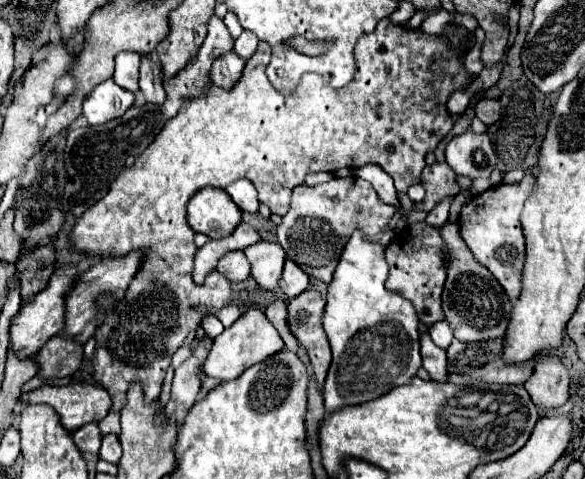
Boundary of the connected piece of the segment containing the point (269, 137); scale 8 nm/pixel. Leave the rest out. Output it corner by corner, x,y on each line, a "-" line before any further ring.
381,19
375,31
357,39
353,49
357,73
345,87
333,89
325,77
317,73
305,73
293,93
283,95
267,79
265,69
271,61
271,49
267,43
261,41
257,51
247,59
243,75
237,85
233,85
233,89
227,91
211,85
205,95
181,105
179,113
165,123
161,133
135,159
135,163
115,177
107,195
77,221
69,237
73,249
85,251
89,259
105,257
109,251
113,251
115,255
125,255
137,249
145,251
143,267
131,281
125,299
119,301
115,309
111,297
101,299
101,305
107,307
107,317
113,317
113,323
111,319
107,319
95,333
95,379
109,391
113,399
109,415
99,421
101,435
119,433
119,413
125,407
125,393
131,381
143,381
147,403
159,397
165,371
171,363
171,355
183,345
189,331
195,331
205,317
203,313
193,311
191,305
203,303
215,309
231,305
233,291
229,287
229,281
221,273
211,271
205,279
205,285
201,287
195,285
191,279
197,245
193,243
195,233
193,229
189,229
187,223
189,199
203,187
225,189
239,177
247,177
255,183
259,201
267,205
271,213
283,217
283,213
289,209
291,191
301,185
309,173
335,173
343,167
361,169
369,163
383,167
393,177
397,191
409,189
409,185
419,183
421,171
425,167
425,155
437,147
437,143
451,131
455,123
445,107
447,95
451,95
453,91
465,91
467,85
475,79
475,75
471,75
463,67
465,51
467,31
463,27
447,27
447,31
443,31
441,35
427,35
421,29
409,29
407,25
391,23
391,19

